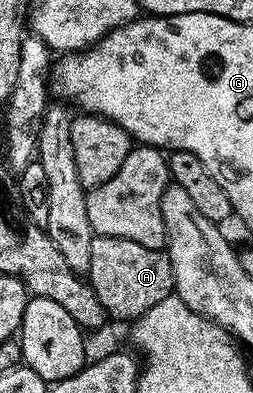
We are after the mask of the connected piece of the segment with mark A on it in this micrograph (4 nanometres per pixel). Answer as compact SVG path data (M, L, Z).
M93 235L90 242L90 268L86 279L91 284L105 313L116 320L135 322L150 306L158 306L162 298L173 295L172 263L167 251L147 248L126 238Z

